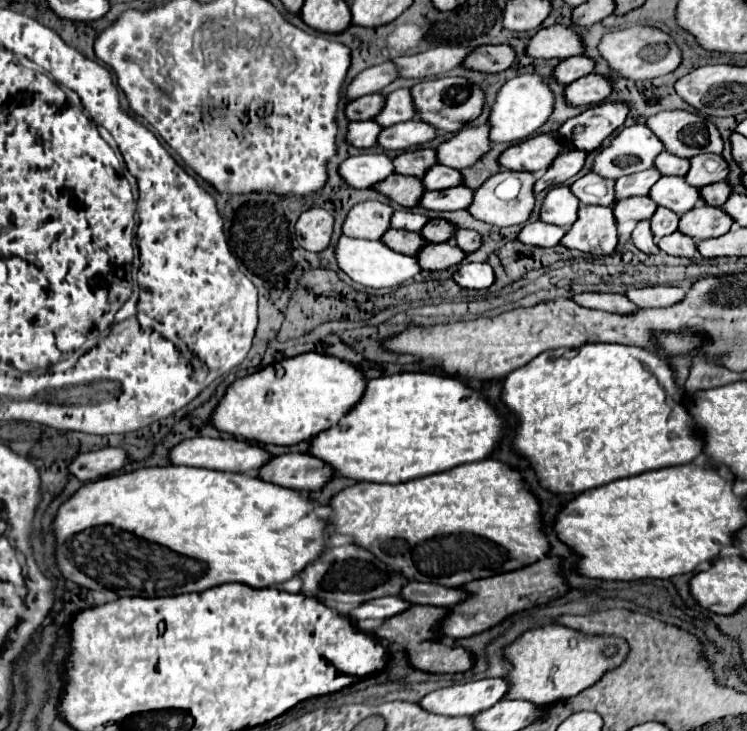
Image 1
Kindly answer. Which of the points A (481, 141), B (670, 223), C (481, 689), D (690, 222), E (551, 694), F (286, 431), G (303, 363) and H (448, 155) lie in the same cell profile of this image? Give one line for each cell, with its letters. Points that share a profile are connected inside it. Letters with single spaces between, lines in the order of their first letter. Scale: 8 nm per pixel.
A H
B
C
D
E
F G

